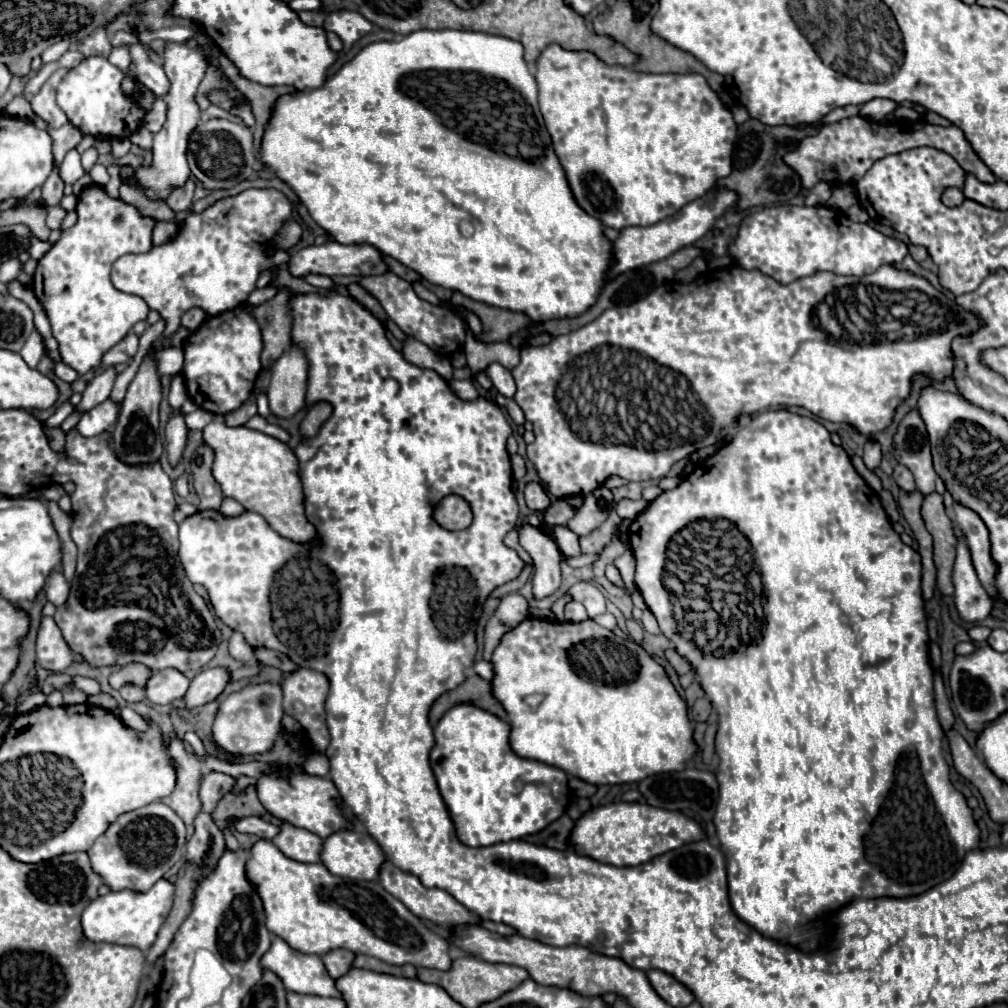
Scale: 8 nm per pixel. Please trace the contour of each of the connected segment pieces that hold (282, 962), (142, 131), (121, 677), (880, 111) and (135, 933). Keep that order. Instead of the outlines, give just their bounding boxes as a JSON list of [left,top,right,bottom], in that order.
[[262,938,340,998],[129,126,153,150],[110,662,152,688],[860,98,902,120],[82,878,174,952]]

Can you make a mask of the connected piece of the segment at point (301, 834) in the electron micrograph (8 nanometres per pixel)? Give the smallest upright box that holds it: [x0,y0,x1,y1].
[270,818,322,862]

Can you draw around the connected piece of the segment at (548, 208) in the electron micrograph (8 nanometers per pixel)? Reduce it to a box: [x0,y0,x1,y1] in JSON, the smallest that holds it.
[262,30,614,322]

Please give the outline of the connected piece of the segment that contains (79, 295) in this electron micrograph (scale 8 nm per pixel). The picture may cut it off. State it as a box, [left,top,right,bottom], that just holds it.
[32,186,154,376]

